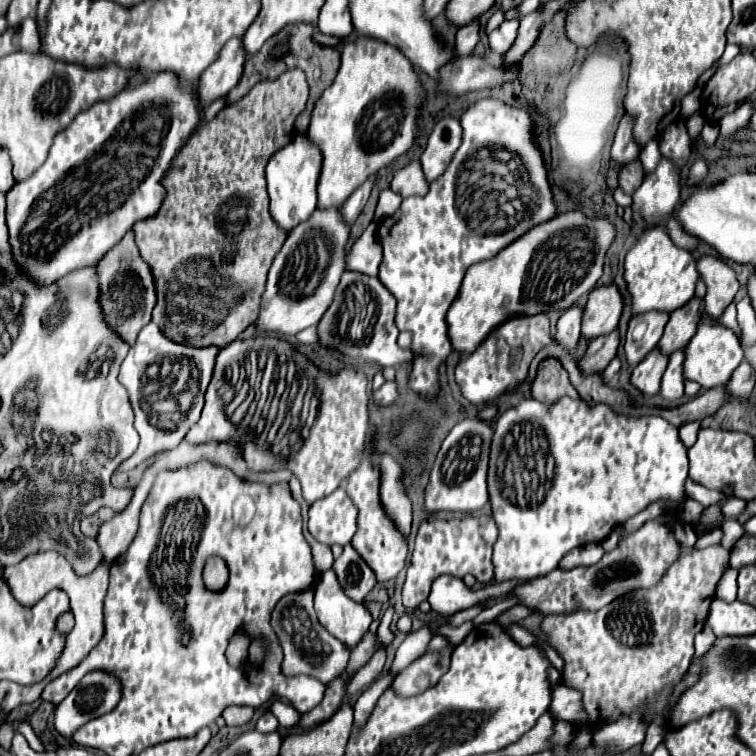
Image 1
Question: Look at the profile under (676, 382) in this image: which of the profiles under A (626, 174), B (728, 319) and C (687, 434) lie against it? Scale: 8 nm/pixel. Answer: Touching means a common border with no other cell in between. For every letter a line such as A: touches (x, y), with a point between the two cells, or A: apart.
A: apart
B: apart
C: apart

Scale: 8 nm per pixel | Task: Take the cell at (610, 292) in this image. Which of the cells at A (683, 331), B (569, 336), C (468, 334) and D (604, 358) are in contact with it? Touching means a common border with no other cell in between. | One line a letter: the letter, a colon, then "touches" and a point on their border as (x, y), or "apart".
A: apart
B: touches (581, 319)
C: touches (591, 290)
D: touches (603, 334)

